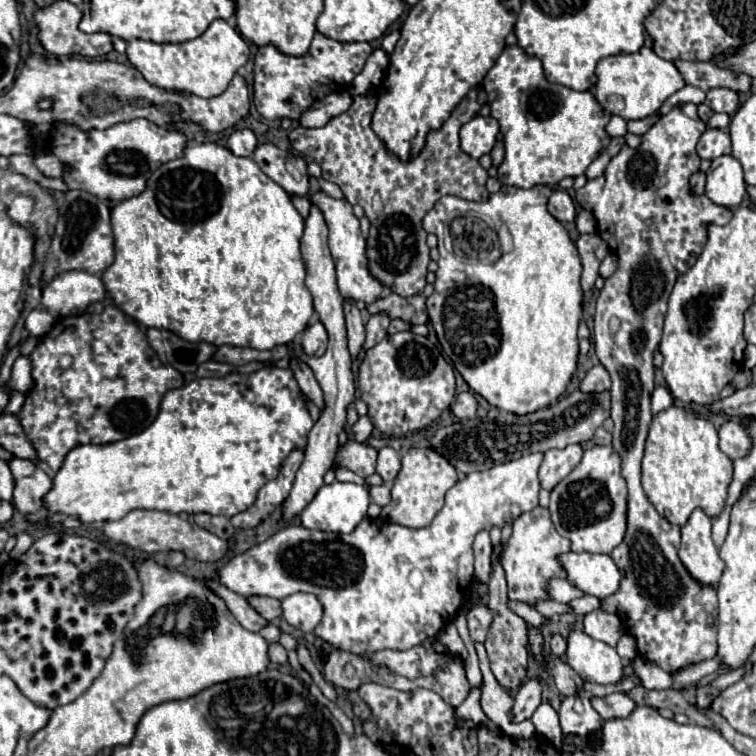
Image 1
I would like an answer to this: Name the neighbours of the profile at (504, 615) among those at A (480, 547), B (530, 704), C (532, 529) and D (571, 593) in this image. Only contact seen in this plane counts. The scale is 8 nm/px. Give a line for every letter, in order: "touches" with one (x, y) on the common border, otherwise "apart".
A: touches (491, 565)
B: touches (519, 687)
C: touches (504, 572)
D: apart

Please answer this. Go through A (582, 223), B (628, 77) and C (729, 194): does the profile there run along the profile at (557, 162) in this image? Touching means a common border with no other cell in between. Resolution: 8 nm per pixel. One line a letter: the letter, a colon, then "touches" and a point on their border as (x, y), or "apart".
A: apart
B: touches (600, 103)
C: apart

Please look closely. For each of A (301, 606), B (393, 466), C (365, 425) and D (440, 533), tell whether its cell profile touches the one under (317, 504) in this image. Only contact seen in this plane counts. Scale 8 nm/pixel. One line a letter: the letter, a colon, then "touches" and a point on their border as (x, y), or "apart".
A: apart
B: apart
C: apart
D: touches (329, 531)

